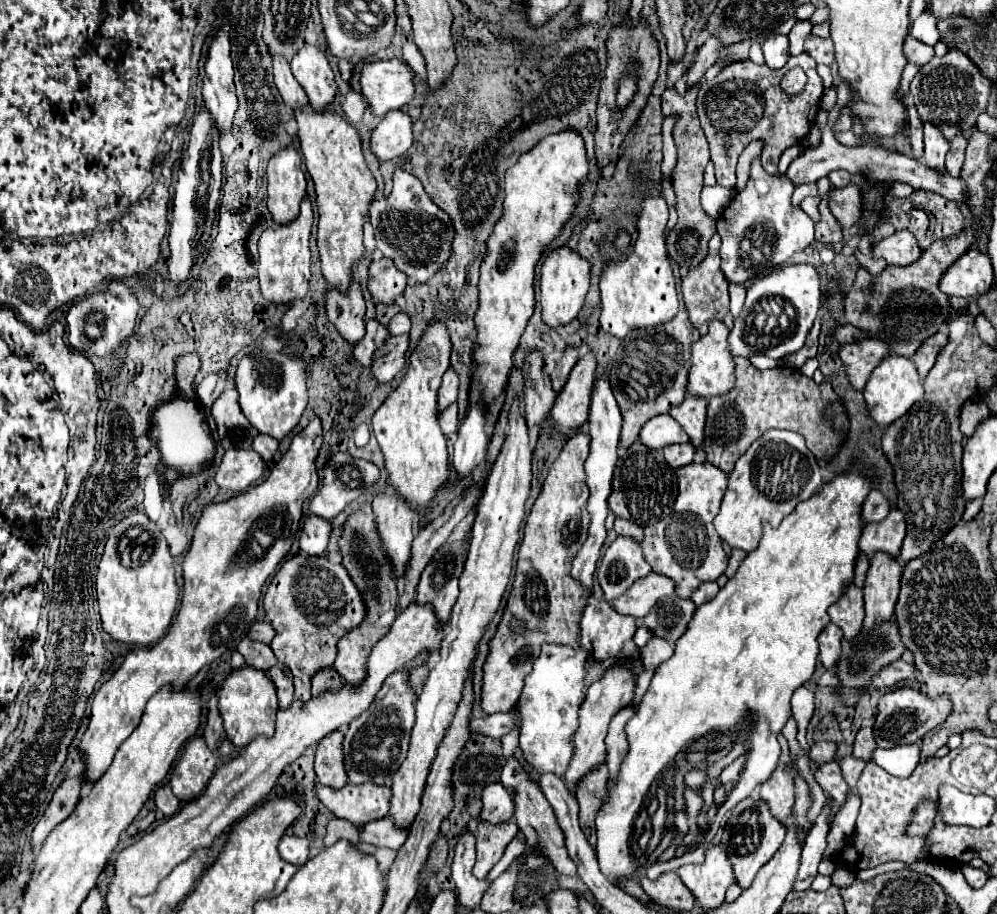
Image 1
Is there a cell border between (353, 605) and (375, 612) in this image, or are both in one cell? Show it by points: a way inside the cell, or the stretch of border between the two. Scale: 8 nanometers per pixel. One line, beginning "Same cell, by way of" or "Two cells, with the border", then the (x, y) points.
Two cells, with the border (338, 642), (344, 634), (350, 633), (350, 630), (357, 628), (359, 623), (366, 617), (364, 599), (344, 567)

